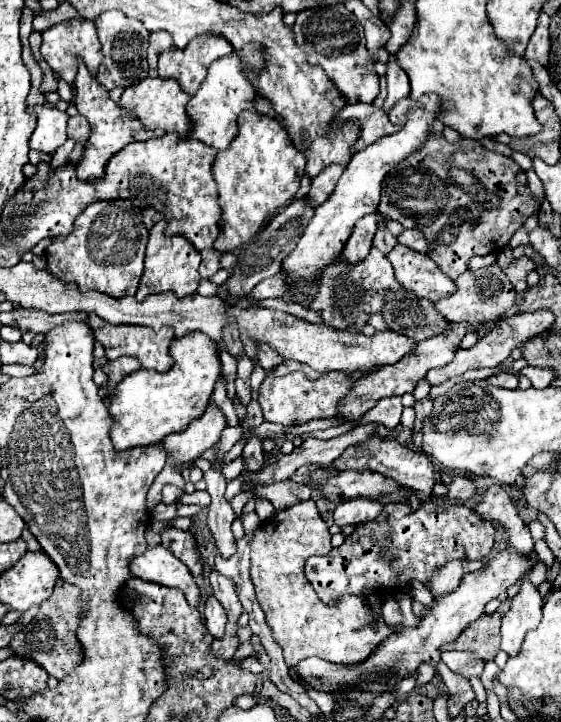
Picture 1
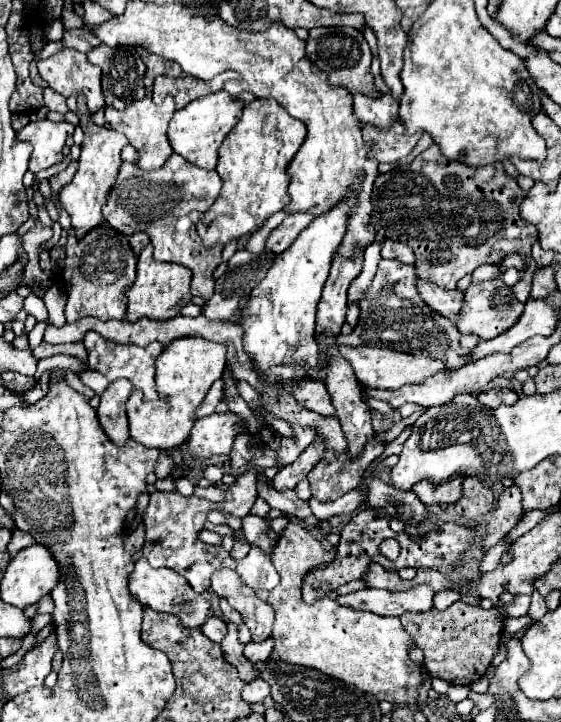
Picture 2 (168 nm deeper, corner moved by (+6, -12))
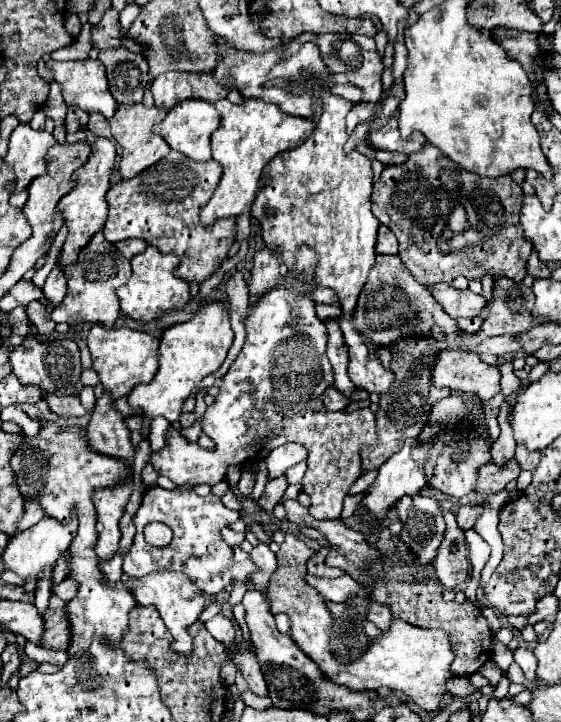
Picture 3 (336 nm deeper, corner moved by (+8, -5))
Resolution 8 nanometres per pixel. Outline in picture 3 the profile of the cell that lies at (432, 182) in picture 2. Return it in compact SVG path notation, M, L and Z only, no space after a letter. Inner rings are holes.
M425 143L425 149L409 155L407 163L387 165L383 169L381 177L373 185L371 211L375 213L379 223L387 225L395 233L399 241L401 261L413 273L413 277L425 287L431 287L435 283L451 283L459 275L479 281L485 275L491 275L493 279L507 277L521 283L523 277L527 275L525 265L531 255L531 245L523 241L523 229L519 229L519 213L521 213L523 197L525 195L521 185L517 185L511 177L497 177L497 179L475 177L473 173L463 171L459 165L447 159L431 143ZM457 207L465 211L467 217L465 227L473 229L473 241L465 241L463 247L453 245L453 239L457 235L463 235L459 229L451 227L451 217L457 211Z

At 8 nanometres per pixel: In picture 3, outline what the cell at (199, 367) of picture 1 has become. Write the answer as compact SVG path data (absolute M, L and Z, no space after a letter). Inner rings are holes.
M207 301L185 323L175 323L161 333L159 371L149 383L141 383L129 395L131 407L147 417L163 415L167 421L177 421L183 401L193 393L203 377L217 371L233 345L233 329L229 323L229 309L221 301Z

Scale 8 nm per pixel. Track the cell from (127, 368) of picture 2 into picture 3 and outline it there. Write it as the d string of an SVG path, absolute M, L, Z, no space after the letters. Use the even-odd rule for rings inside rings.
M93 325L87 335L87 345L93 359L93 369L99 375L105 391L119 399L131 393L131 389L139 383L147 383L157 373L157 349L159 339L137 329L121 327L121 329L103 329L101 325Z

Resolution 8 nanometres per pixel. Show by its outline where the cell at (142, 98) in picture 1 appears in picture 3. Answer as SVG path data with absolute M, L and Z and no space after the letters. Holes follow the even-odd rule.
M143 103L139 105L121 105L115 115L109 119L111 125L111 133L115 137L115 141L121 145L123 153L121 153L121 161L117 165L121 179L131 179L135 175L139 175L141 171L145 171L147 167L151 167L153 163L157 163L159 159L163 159L171 147L161 139L161 137L151 137L151 131L157 123L163 121L163 117L167 115L165 109L157 109L157 107L145 107Z

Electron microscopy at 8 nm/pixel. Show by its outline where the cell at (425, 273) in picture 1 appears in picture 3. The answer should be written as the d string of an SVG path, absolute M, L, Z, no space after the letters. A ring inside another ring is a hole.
M439 283L431 287L433 297L439 301L439 305L445 309L447 315L451 315L453 319L461 319L461 317L477 317L481 313L481 309L485 307L485 297L471 293L469 289L465 291L457 291L447 283Z

